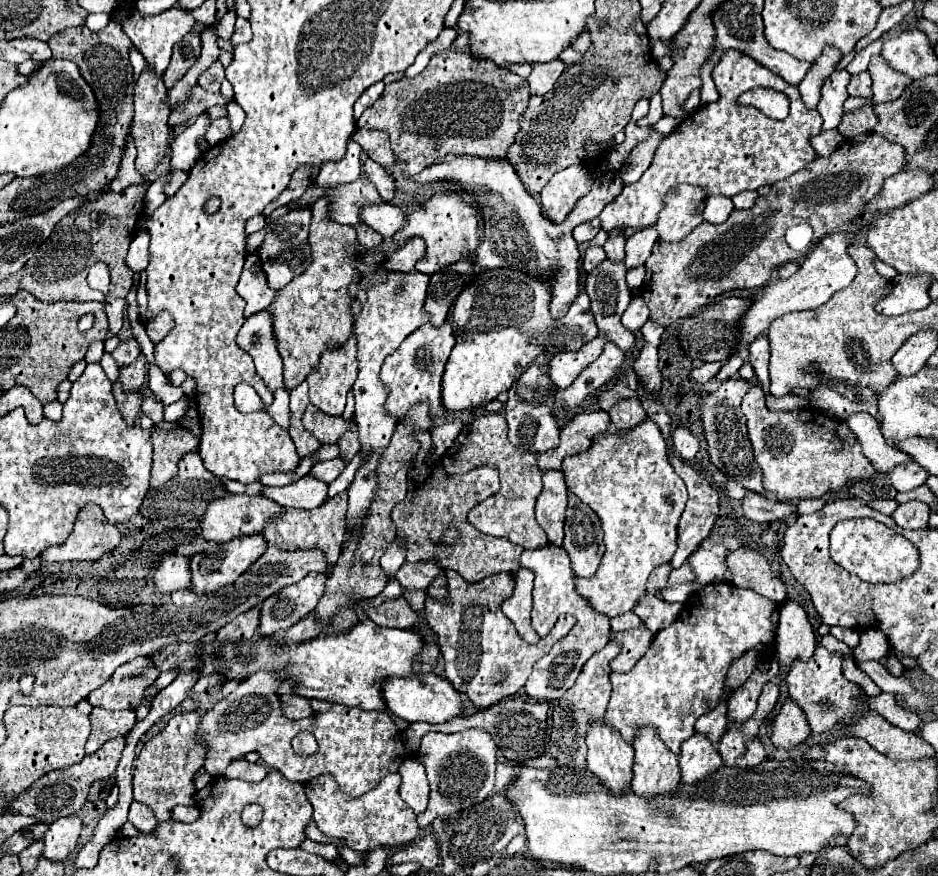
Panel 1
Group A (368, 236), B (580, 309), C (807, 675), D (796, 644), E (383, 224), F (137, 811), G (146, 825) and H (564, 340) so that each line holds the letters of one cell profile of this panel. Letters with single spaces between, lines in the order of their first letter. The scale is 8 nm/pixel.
A
B H
C
D
E
F G

